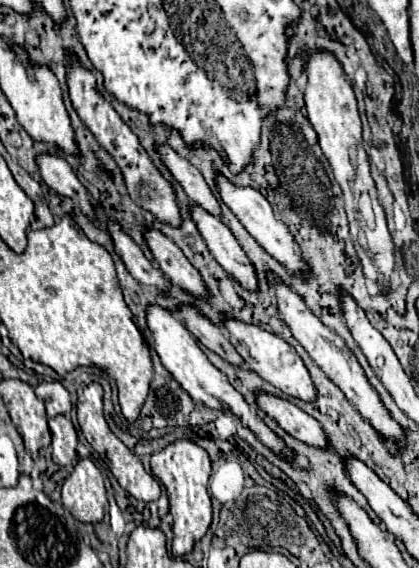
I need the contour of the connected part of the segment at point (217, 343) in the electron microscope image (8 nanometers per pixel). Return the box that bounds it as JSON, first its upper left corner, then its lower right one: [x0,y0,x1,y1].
[179,306,243,366]

